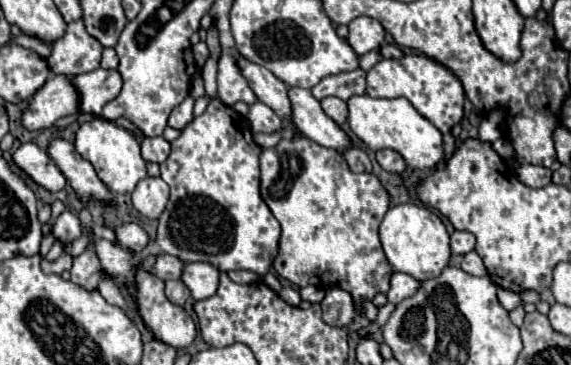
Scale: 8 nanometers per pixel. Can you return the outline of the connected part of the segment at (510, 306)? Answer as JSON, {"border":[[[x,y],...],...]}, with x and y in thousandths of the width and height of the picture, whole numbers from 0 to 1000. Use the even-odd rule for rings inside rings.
{"border":[[[874,786],[874,792],[870,792],[870,814],[874,814],[877,836],[881,836],[888,852],[898,852],[898,847],[912,830],[912,814],[909,814],[905,803],[888,797],[888,792],[881,792],[881,786]]]}

